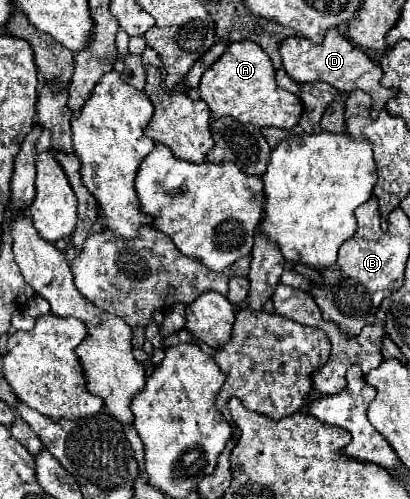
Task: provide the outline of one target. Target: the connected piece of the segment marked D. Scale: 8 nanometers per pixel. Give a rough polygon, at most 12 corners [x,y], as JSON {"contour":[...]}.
{"contour":[[330,29],[320,45],[288,37],[286,73],[298,83],[324,81],[362,89],[376,113],[392,91],[382,69]]}

